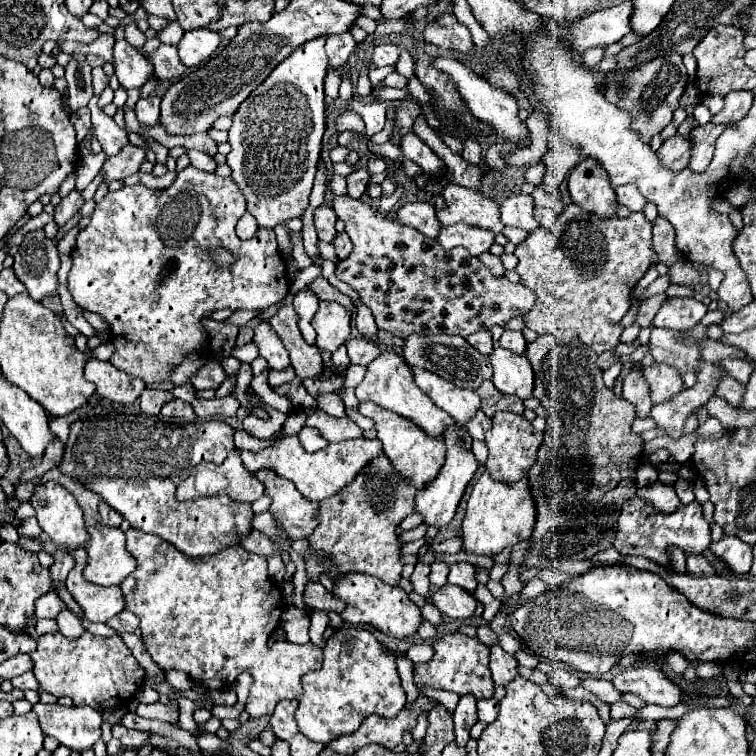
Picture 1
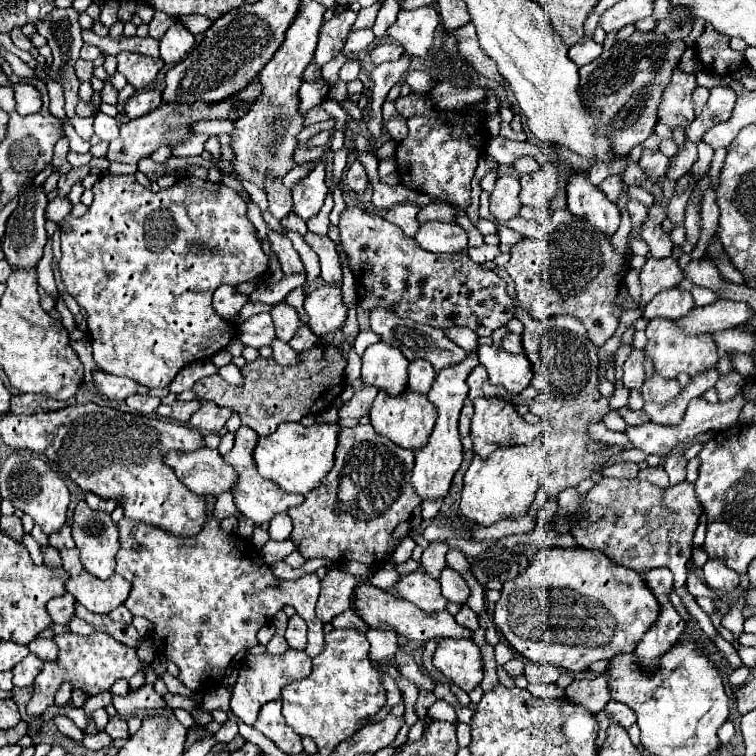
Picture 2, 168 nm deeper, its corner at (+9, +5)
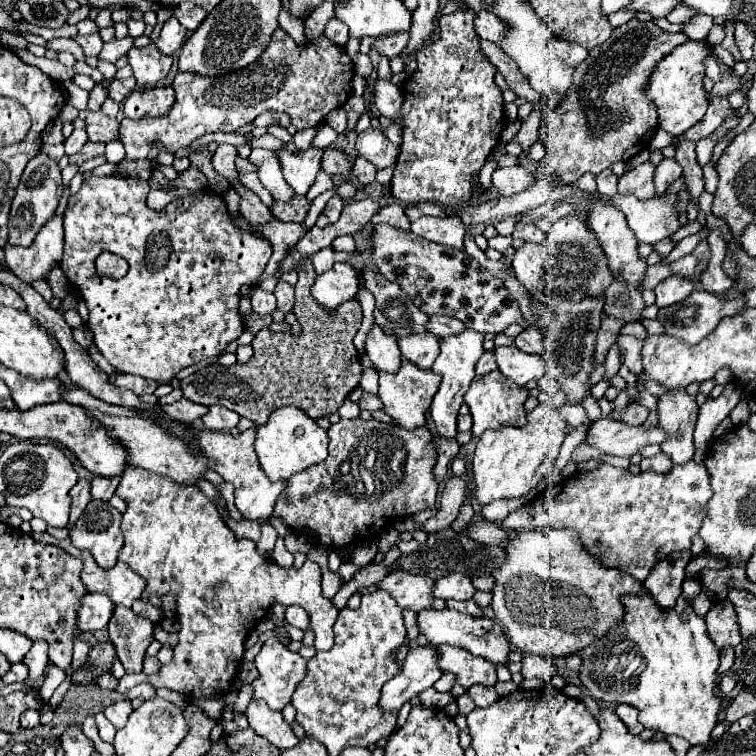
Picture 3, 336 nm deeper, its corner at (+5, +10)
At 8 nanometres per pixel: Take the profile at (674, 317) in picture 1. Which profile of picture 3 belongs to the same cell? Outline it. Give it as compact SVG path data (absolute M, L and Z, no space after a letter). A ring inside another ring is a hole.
M671 275L655 287L655 295L657 295L655 305L661 309L661 307L667 307L667 305L679 303L679 301L687 299L691 295L691 291L693 291L693 281L691 279Z

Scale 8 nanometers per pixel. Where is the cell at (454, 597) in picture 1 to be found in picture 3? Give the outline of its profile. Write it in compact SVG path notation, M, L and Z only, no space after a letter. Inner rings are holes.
M405 569L389 573L381 583L379 589L385 589L403 609L427 609L433 605L433 587L435 581L423 575L407 573Z

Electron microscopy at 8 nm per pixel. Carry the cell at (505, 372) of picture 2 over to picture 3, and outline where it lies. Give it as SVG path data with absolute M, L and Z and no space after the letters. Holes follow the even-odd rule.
M515 345L495 347L493 355L497 359L499 371L519 387L533 379L541 379L545 373L545 361L539 355L519 351Z

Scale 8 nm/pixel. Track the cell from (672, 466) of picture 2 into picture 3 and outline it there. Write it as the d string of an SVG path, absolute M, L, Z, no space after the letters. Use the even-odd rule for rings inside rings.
M673 389L659 395L657 401L659 427L669 433L661 451L671 457L675 465L683 465L693 457L693 429L697 421L695 397L685 389Z

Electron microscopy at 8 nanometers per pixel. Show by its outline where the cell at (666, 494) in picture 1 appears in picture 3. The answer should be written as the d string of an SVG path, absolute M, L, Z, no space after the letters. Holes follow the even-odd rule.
M659 453L659 455L655 455L655 457L641 459L639 467L641 467L641 471L653 471L653 473L659 473L659 475L663 475L663 473L671 471L671 467L673 467L673 461L671 461L671 459L669 459L665 453Z

